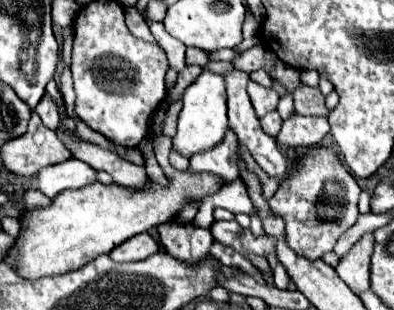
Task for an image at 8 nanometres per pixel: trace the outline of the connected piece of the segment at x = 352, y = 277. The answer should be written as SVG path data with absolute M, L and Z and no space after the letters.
M366 233L344 259L340 259L336 273L352 291L360 293L370 287L370 259L374 251L374 235Z

